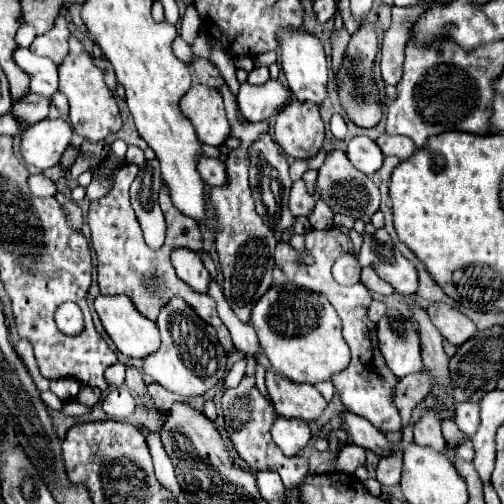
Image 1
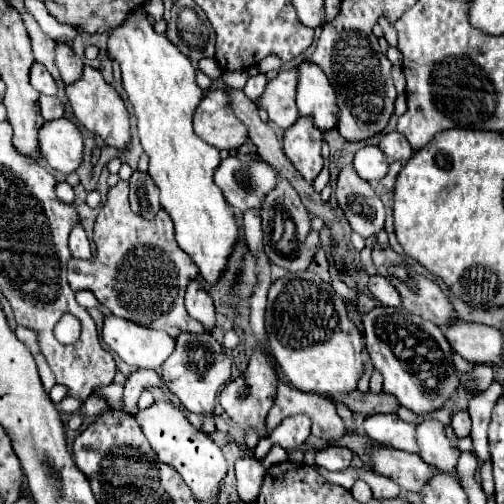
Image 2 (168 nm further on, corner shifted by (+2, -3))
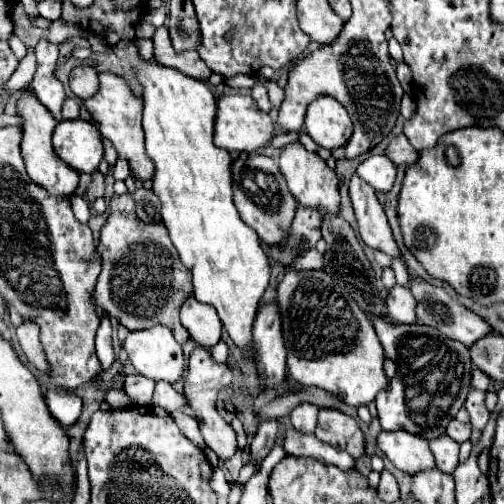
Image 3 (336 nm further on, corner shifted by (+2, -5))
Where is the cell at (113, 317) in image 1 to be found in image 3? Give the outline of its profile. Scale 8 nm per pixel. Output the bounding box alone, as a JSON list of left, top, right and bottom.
[123,326,185,384]

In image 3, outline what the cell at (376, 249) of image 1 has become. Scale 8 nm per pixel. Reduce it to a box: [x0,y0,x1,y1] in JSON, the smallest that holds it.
[409,276,493,346]

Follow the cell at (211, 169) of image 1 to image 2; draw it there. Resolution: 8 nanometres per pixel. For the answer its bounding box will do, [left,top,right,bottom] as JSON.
[215,156,275,212]

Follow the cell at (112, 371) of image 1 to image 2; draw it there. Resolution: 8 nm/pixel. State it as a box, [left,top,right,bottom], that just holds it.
[123,370,159,415]

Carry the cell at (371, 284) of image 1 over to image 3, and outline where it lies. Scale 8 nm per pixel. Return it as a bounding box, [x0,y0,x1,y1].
[387,286,417,324]

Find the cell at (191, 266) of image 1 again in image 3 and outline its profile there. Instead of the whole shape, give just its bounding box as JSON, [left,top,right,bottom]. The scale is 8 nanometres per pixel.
[181,296,221,348]

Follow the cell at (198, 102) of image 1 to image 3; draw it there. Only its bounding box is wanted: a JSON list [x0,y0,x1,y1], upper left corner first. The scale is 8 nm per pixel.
[215,94,275,152]

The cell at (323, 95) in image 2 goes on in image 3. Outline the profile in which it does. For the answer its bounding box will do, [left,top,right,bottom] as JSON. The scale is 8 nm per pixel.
[305,96,353,150]

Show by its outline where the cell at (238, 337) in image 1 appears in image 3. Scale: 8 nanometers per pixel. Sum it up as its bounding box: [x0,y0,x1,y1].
[210,341,229,363]

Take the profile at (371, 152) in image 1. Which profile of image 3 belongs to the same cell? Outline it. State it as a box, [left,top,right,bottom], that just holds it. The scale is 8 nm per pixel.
[357,156,395,192]

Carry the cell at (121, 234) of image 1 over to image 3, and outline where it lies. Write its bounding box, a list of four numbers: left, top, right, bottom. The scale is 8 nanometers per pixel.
[95,194,191,344]

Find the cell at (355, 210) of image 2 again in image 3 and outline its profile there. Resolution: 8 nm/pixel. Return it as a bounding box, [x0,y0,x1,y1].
[349,174,403,258]

